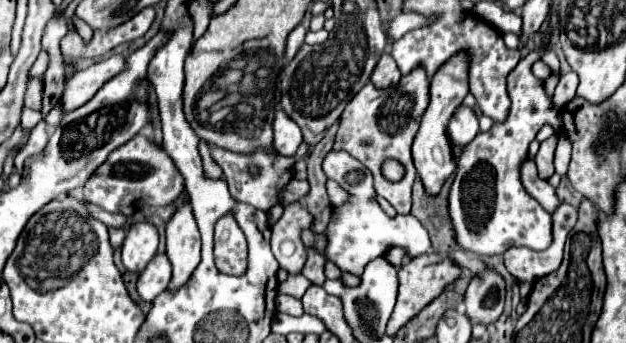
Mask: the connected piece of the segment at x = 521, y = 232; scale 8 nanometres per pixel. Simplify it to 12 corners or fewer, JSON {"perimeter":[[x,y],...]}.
{"perimeter":[[508,74],[506,122],[462,148],[448,196],[476,256],[546,250],[550,214],[518,166],[544,124],[562,128],[532,74]]}

